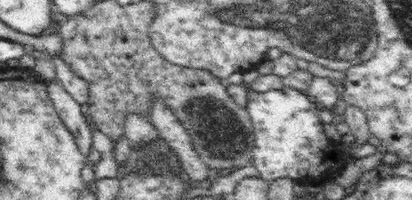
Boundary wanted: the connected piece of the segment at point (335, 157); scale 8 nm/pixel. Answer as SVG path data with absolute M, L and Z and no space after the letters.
M287 86L282 90L247 92L245 111L255 133L255 149L252 149L257 177L266 182L280 177L291 177L303 183L316 179L333 179L350 157L326 135L326 126L319 118L319 110L313 99Z

